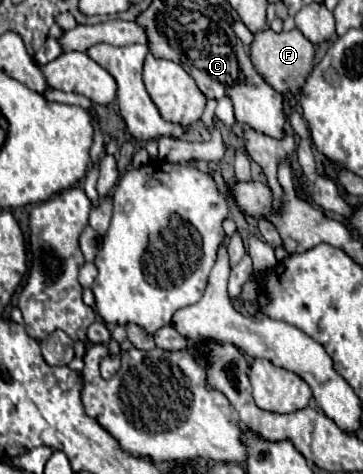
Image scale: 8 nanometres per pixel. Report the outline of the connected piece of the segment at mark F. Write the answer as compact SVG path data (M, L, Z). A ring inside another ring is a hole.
M265 28L253 34L253 42L249 46L249 58L253 62L253 68L263 76L267 84L275 88L275 92L283 96L289 96L289 94L297 96L301 86L305 84L307 74L313 68L315 50L317 46L311 44L297 28L291 32L279 32L279 34L275 34L271 28Z

